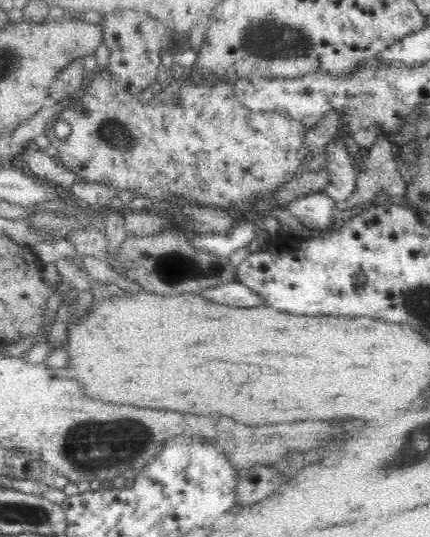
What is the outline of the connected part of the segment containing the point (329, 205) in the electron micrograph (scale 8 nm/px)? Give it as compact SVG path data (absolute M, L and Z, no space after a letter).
M325 191L293 200L286 205L286 209L308 229L315 229L318 233L325 229L333 230L343 217L337 210L336 203Z

